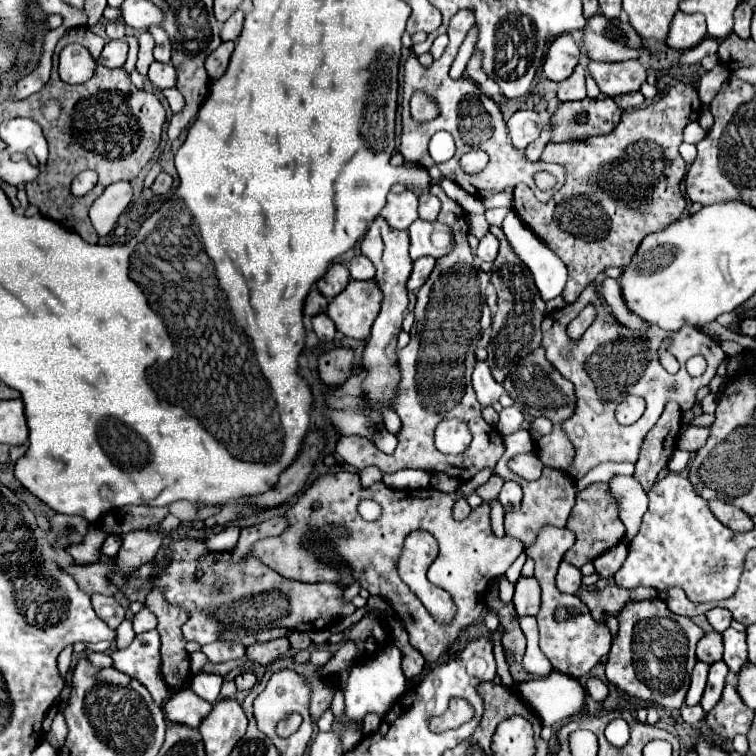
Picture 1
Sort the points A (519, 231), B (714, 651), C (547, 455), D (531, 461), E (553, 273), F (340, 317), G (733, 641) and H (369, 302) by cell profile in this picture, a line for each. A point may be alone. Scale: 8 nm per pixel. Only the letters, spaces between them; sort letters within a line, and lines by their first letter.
A E
B
C
D
F H
G

